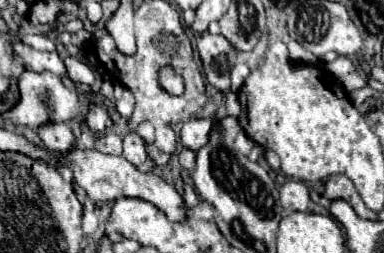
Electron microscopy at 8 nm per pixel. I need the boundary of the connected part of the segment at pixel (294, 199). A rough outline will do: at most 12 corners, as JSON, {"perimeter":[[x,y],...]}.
{"perimeter":[[287,181],[281,187],[285,211],[307,211],[310,189]]}

